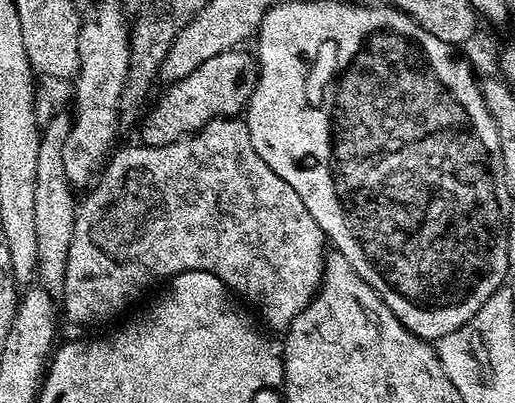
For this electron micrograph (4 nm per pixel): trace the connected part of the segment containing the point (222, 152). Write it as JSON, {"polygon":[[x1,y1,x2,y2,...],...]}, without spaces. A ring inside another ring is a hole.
{"polygon":[[218,117,207,123,203,129,199,129,196,133,191,133,189,137,183,137,181,141,174,141,170,145,144,145,141,143,135,143,135,145,130,145,127,149,122,149,114,158,111,156,109,160,105,162,104,168,101,170,102,178,94,185,94,190,87,195,86,198,79,200,76,205,77,213,75,215,75,225,72,231,71,246,68,247,67,255,67,269,66,278,60,288,62,297,62,305,60,301,60,309,66,312,66,317,74,325,94,325,97,321,106,321,109,317,114,317,122,308,125,307,129,301,134,301,142,292,145,291,149,285,154,285,157,281,165,282,171,277,175,277,178,273,183,273,184,271,208,271,212,275,216,275,220,278,225,285,230,288,230,292,237,295,243,302,251,301,256,308,262,312,262,317,271,325,274,329,279,329,279,331,285,330,290,324,296,319,296,315,300,315,306,310,306,304,313,299,314,294,318,292,320,286,324,281,324,262,328,256,328,250,326,250,326,237,322,234,322,229,318,226,318,217,315,214,308,211,308,207,304,207,304,199,300,199,300,195,296,195,296,191,292,191,292,187,288,183,284,183,284,179,280,179,280,175,276,175,276,171,272,171,272,167,268,167,268,163,264,163,264,159,260,159,260,155,256,155,256,147,252,147,252,135,248,131,245,120,242,119,231,119,228,117]]}

